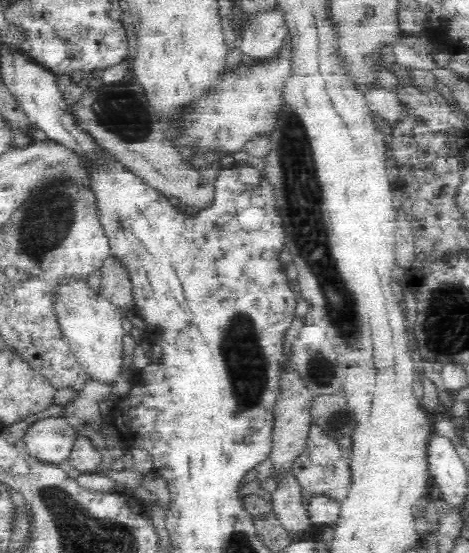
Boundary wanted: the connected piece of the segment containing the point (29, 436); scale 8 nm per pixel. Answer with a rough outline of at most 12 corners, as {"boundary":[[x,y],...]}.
{"boundary":[[59,416],[29,420],[29,456],[64,466],[76,438]]}

